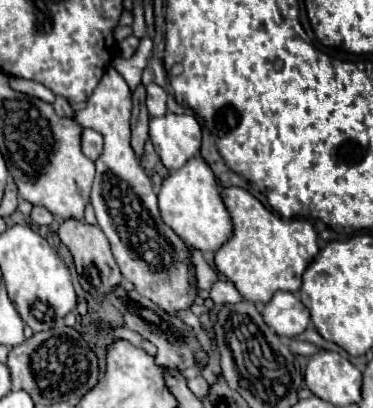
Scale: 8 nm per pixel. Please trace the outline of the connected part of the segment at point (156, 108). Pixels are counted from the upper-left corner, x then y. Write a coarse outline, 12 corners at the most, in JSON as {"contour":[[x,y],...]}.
{"contour":[[151,67],[143,71],[151,117],[165,115],[167,93],[155,83]]}

